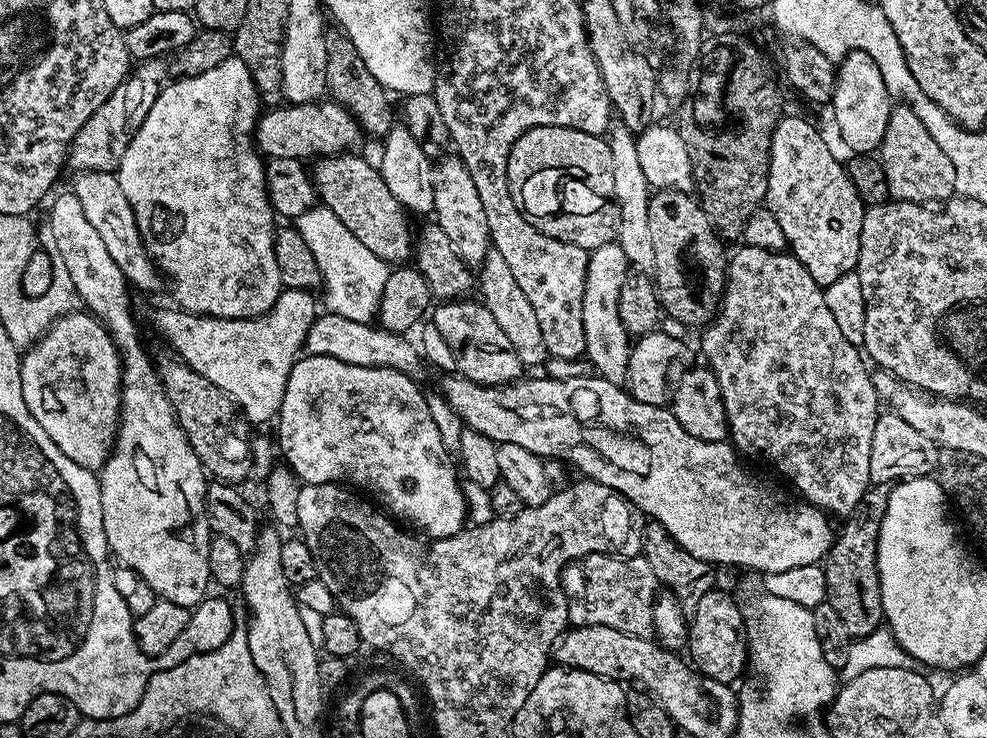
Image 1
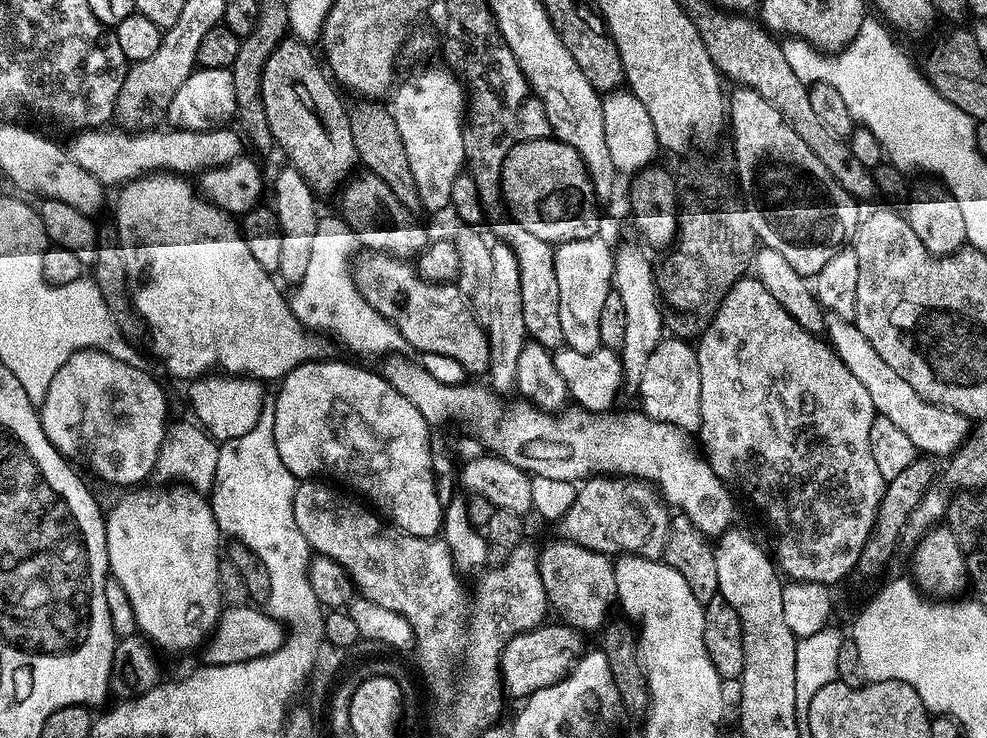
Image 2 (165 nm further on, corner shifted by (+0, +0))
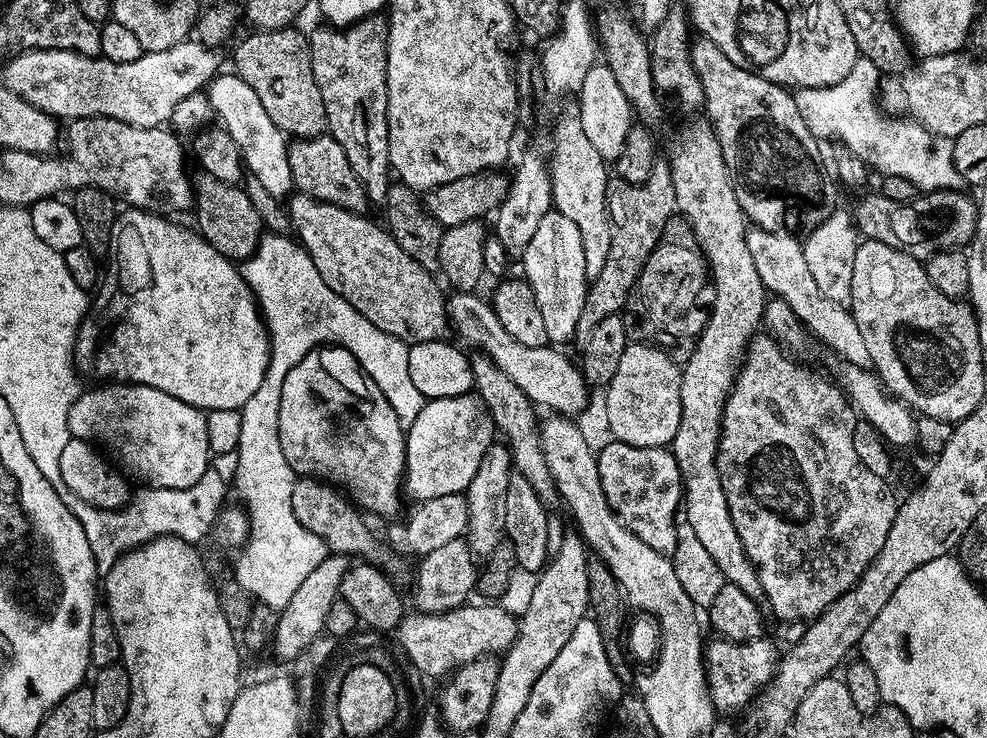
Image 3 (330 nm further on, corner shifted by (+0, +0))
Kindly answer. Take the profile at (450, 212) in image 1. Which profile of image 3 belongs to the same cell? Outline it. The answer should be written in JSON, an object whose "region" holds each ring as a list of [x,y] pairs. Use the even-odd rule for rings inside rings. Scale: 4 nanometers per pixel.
{"region":[[[487,354],[469,357],[473,371],[474,388],[477,395],[485,402],[495,427],[506,436],[505,441],[512,454],[515,471],[530,482],[538,494],[541,505],[545,507],[557,502],[560,497],[551,476],[540,444],[539,423],[536,422],[537,409],[529,397]],[[536,411],[536,412],[535,412]]]}

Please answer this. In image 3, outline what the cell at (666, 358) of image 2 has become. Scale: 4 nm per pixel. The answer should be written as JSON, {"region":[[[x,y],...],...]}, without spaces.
{"region":[[[630,342],[626,346],[626,350],[622,354],[622,362],[618,362],[618,371],[615,372],[611,382],[606,385],[608,397],[604,400],[604,412],[608,415],[608,428],[612,431],[612,434],[610,434],[612,440],[620,440],[623,444],[646,448],[662,448],[671,445],[674,434],[678,430],[678,422],[680,421],[680,415],[682,414],[682,398],[680,397],[680,373],[682,368],[679,363],[675,364],[667,355],[671,356],[663,347],[657,346],[651,342]]]}

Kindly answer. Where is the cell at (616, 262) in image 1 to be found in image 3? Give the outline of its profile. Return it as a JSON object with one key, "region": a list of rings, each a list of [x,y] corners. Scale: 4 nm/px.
{"region":[[[548,212],[538,225],[534,238],[530,238],[530,246],[526,246],[522,263],[523,275],[534,290],[538,310],[542,310],[548,344],[564,346],[568,339],[571,341],[576,335],[579,314],[582,313],[590,283],[586,274],[586,254],[582,250],[582,234],[578,232],[578,226],[574,226],[574,222],[570,222],[570,218],[561,212]]]}

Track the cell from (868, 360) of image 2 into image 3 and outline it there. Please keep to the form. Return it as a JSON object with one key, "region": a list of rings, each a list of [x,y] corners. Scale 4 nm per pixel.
{"region":[[[752,230],[748,234],[748,245],[750,246],[750,256],[754,258],[754,266],[758,266],[758,278],[762,278],[765,289],[773,297],[787,302],[790,310],[794,312],[805,329],[808,328],[814,335],[818,336],[822,343],[829,344],[838,355],[842,356],[847,363],[857,364],[859,367],[867,369],[871,365],[872,359],[866,350],[866,342],[862,338],[862,333],[858,331],[858,322],[854,322],[851,311],[845,305],[836,304],[828,300],[818,290],[818,285],[814,282],[814,277],[810,268],[806,266],[804,249],[801,241],[795,235],[787,231],[766,232],[763,230]]]}

